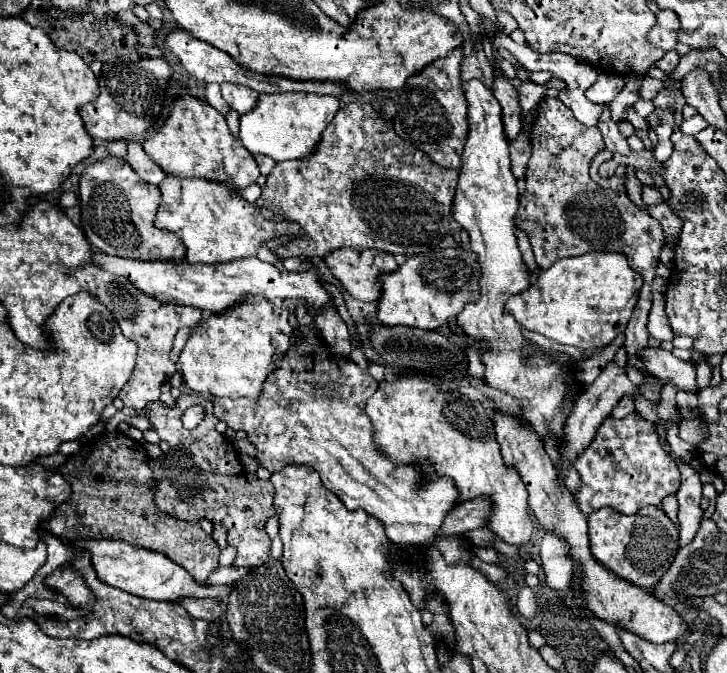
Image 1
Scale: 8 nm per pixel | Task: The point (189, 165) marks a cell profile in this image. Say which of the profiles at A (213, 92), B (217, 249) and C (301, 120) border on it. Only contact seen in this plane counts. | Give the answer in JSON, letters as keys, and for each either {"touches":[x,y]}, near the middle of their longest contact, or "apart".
{"A":{"touches":[214,108]},"B":{"touches":[200,178]},"C":{"touches":[246,148]}}

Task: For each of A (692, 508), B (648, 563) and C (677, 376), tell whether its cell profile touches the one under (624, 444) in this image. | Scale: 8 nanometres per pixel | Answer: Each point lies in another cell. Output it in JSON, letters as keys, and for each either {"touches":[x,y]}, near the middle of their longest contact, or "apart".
{"A":{"touches":[680,476]},"B":{"touches":[619,511]},"C":"apart"}

